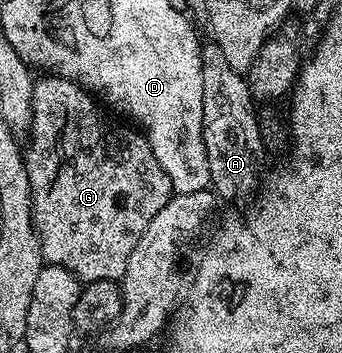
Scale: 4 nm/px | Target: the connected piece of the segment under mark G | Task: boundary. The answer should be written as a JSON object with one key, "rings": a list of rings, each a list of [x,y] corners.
{"rings":[[[55,74],[43,78],[45,80],[35,81],[32,90],[32,123],[24,152],[32,191],[32,221],[40,239],[40,249],[47,263],[70,270],[82,282],[119,281],[138,238],[172,197],[172,183],[166,170],[158,166],[158,158],[154,158],[147,136],[135,127],[123,128],[107,120],[105,109],[76,81]]]}

